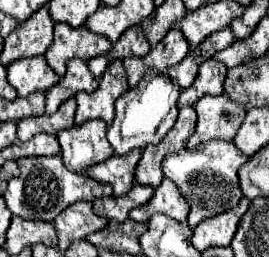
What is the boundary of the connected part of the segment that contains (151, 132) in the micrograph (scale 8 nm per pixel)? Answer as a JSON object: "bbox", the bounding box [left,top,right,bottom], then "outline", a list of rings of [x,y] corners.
{"bbox":[108,73,180,155],"outline":[[[148,73],[136,87],[128,89],[116,101],[116,117],[108,127],[108,141],[118,155],[126,155],[134,147],[146,147],[150,143],[160,143],[164,135],[174,127],[178,117],[178,95],[180,87],[164,73]]]}

